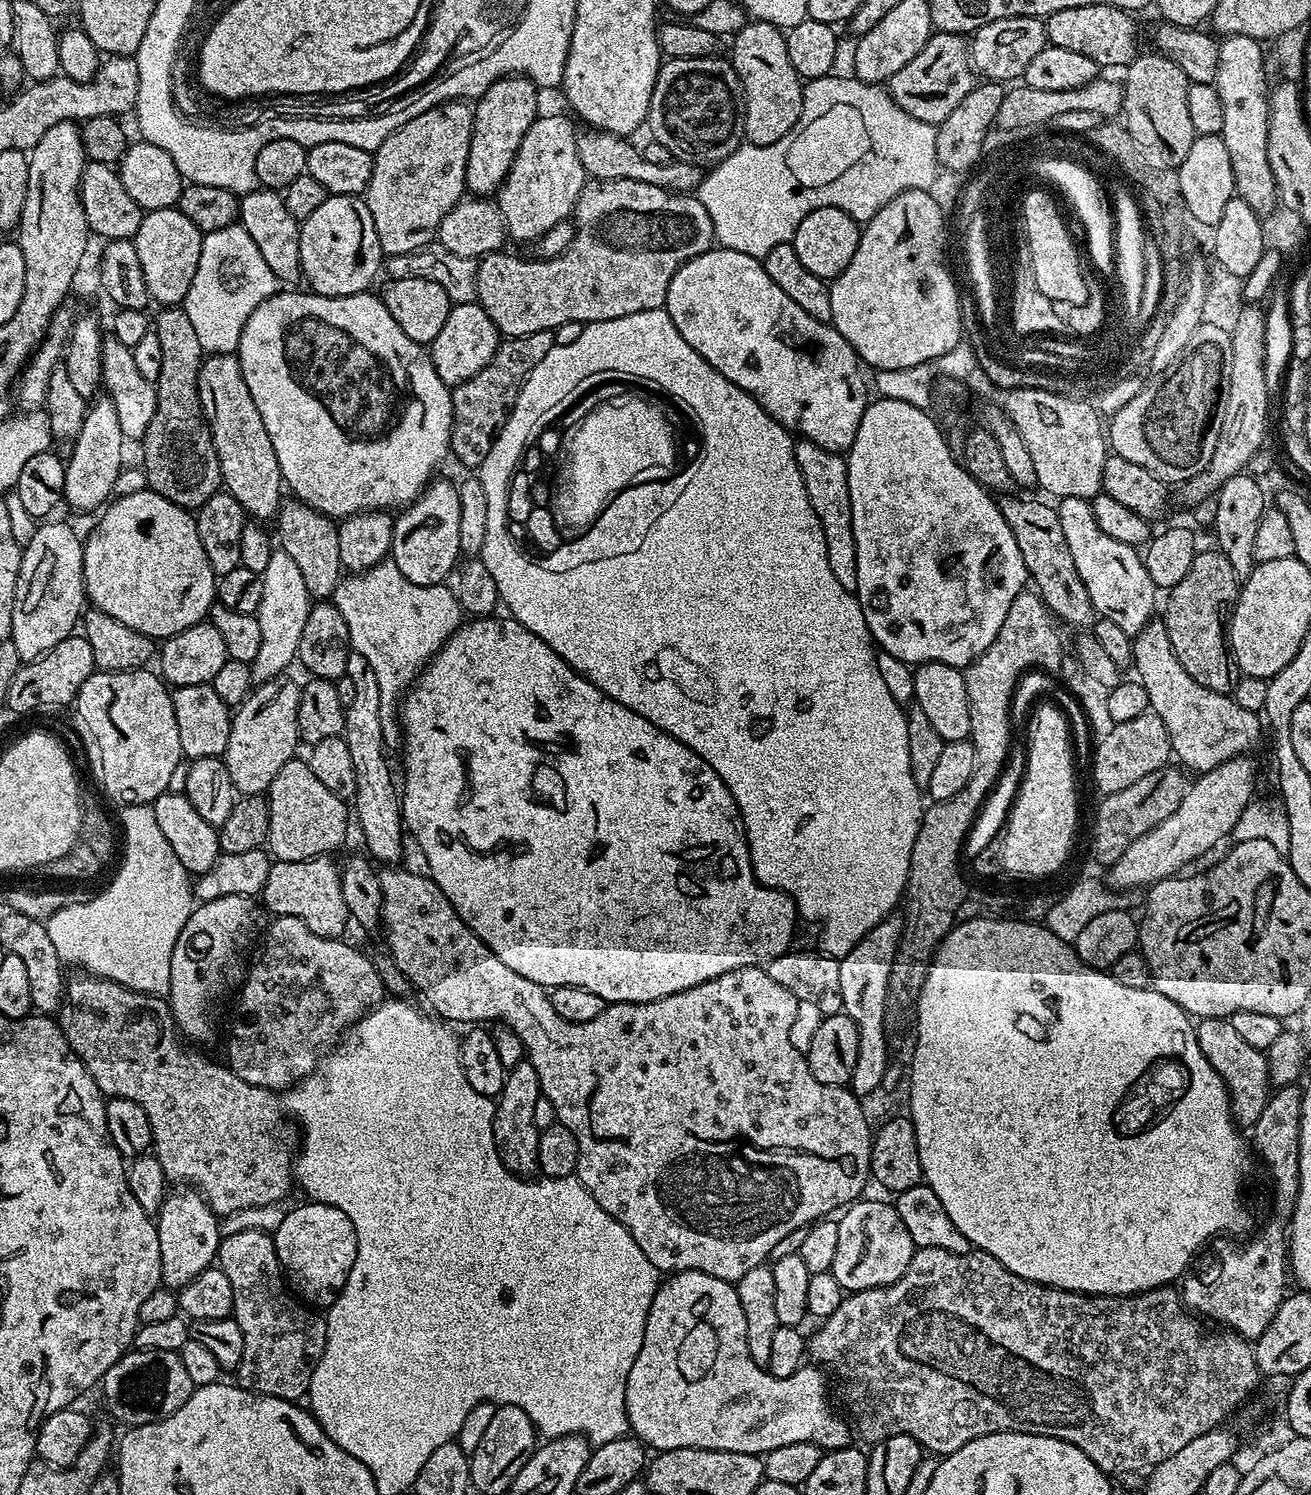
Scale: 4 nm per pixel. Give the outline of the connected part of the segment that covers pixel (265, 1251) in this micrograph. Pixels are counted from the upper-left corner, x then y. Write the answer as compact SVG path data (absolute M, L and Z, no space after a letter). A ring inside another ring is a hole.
M242 1230L242 1234L223 1237L220 1241L218 1266L224 1271L226 1278L230 1278L230 1286L234 1289L232 1316L242 1330L242 1362L234 1369L235 1383L263 1396L293 1402L303 1401L308 1394L310 1378L322 1358L322 1350L326 1350L327 1319L319 1311L301 1303L290 1291L269 1233L262 1230Z

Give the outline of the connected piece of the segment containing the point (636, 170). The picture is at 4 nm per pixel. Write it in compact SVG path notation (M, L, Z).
M581 131L576 137L576 145L585 177L594 180L630 178L634 182L650 182L654 186L666 188L669 192L677 194L692 194L699 189L702 179L701 165L674 158L669 164L654 166L654 162L646 162L643 151L639 147L635 148L632 142L631 139L615 136L609 132Z

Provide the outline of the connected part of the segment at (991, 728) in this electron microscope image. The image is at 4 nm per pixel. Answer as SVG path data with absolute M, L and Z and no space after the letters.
M1022 590L1014 602L1010 602L1010 610L1006 613L1006 622L1002 622L1002 630L998 630L998 638L994 638L988 649L963 669L966 698L970 702L974 774L970 774L970 782L966 782L954 798L929 803L920 820L918 838L910 854L906 899L902 904L904 933L899 939L887 982L883 1029L889 1038L896 1038L915 1025L917 1002L928 966L941 941L948 937L948 932L957 923L958 906L962 906L966 895L964 876L960 873L960 852L962 856L968 833L972 831L988 793L996 787L1000 773L1008 763L1008 743L1012 740L1014 727L1012 695L1016 684L1025 672L1039 670L1055 673L1055 668L1064 660L1064 644L1056 633L1052 613L1035 591L1028 591Z

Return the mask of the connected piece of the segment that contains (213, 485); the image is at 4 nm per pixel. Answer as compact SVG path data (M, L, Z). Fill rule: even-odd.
M166 306L160 312L154 318L154 331L158 334L158 342L162 344L162 365L155 382L154 417L146 428L140 446L144 460L142 467L151 491L178 506L195 510L223 485L221 464L201 410L198 390L198 374L204 351L183 307Z

